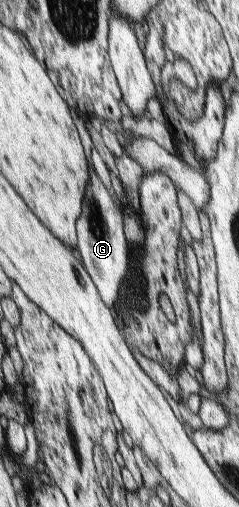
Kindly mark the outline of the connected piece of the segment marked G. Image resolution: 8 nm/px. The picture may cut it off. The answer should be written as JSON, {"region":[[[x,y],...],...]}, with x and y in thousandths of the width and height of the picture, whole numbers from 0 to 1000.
{"region":[[[377,329],[377,361],[360,367],[343,424],[318,436],[318,452],[322,489],[351,515],[351,527],[381,540],[418,586],[473,611],[490,606],[502,566],[536,538],[536,475],[510,456],[510,420],[452,381],[444,369],[418,361],[410,343],[393,341],[393,329]]]}

